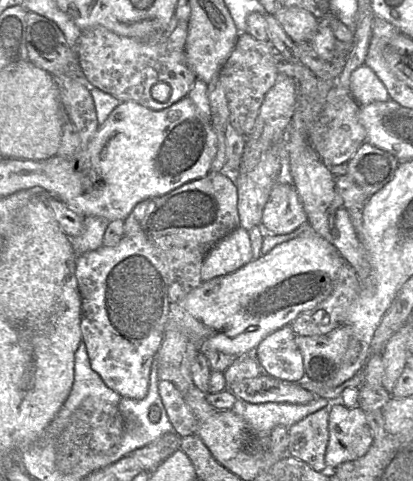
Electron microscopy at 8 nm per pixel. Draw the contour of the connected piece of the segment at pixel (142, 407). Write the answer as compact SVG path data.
M153 363L150 372L150 379L149 379L149 388L147 395L140 400L121 397L121 401L119 403L119 409L123 416L123 420L125 422L125 426L130 426L131 432L133 435L142 436L149 439L149 444L154 443L164 434L167 434L173 431L173 426L167 416L165 408L163 406L159 388L158 388L158 367L157 363Z

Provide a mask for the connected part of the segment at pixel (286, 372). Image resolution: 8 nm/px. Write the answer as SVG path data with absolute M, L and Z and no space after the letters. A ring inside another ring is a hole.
M286 325L266 336L253 355L261 371L282 381L299 382L306 374L303 358L295 341L296 333Z

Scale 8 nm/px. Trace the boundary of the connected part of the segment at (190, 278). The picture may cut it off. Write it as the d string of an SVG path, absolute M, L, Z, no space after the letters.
M210 172L165 195L139 202L124 221L124 236L146 236L165 259L168 297L172 304L181 301L203 282L201 267L205 256L219 240L238 227L234 182L220 172Z

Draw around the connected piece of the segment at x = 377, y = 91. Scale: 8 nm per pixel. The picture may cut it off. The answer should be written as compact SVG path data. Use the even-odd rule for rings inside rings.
M365 64L353 71L350 78L350 94L360 106L390 99L383 82Z

